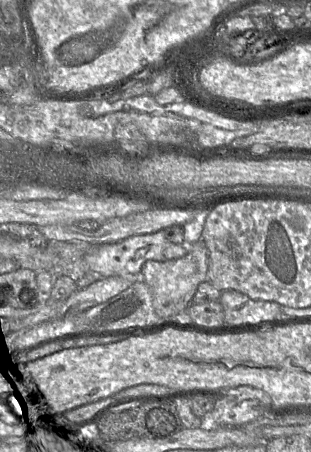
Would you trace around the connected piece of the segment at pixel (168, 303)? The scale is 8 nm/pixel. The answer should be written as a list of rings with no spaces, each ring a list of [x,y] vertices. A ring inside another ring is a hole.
[[[202,239],[189,246],[188,253],[167,261],[150,260],[141,270],[141,279],[149,285],[153,294],[153,307],[162,318],[185,316],[185,310],[193,302],[198,286],[208,280],[208,249]]]

